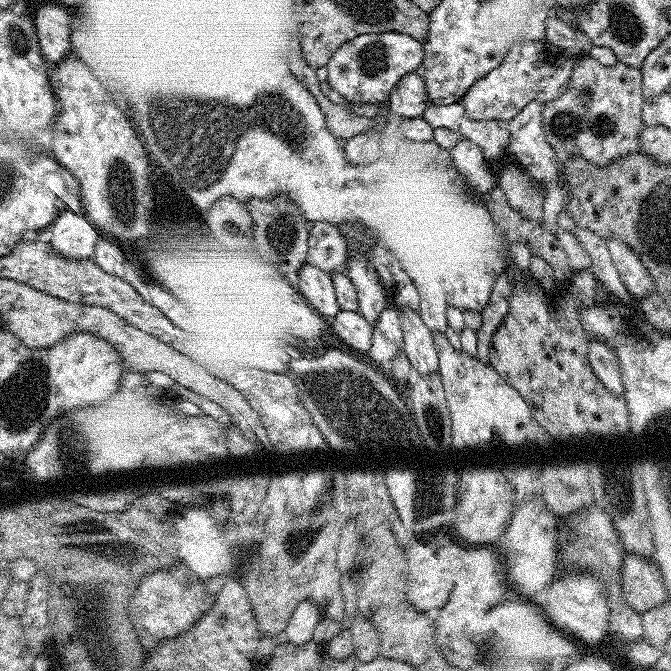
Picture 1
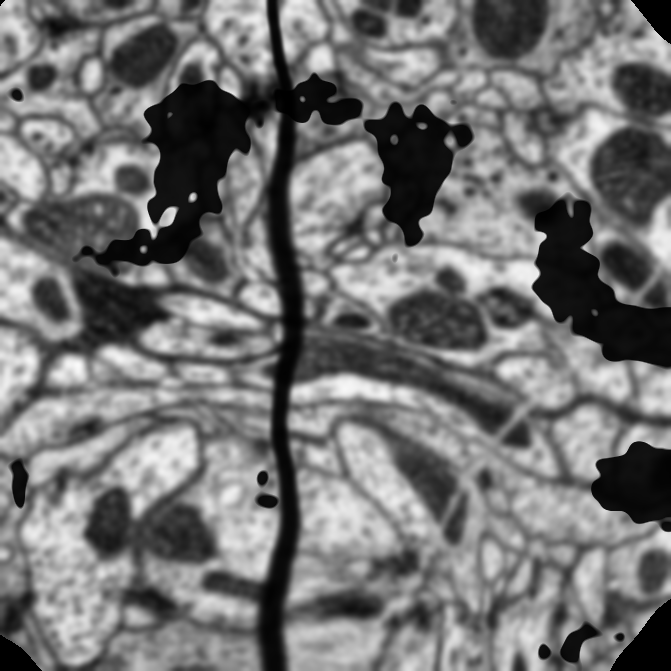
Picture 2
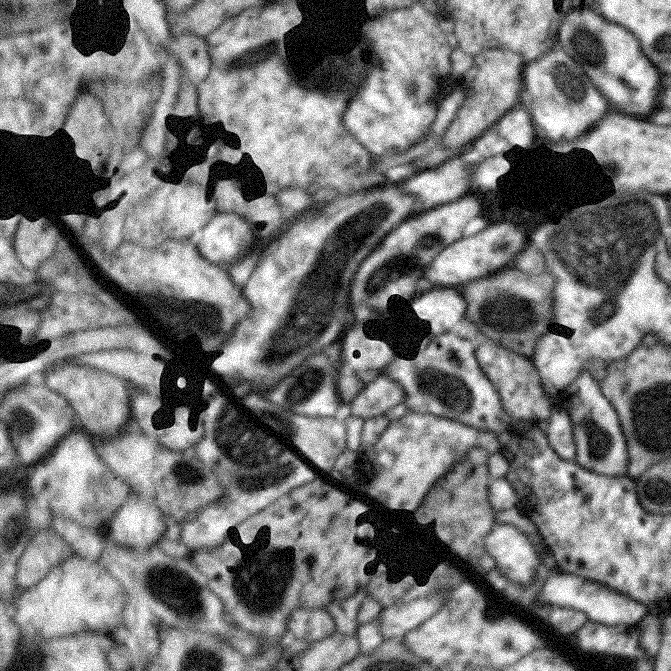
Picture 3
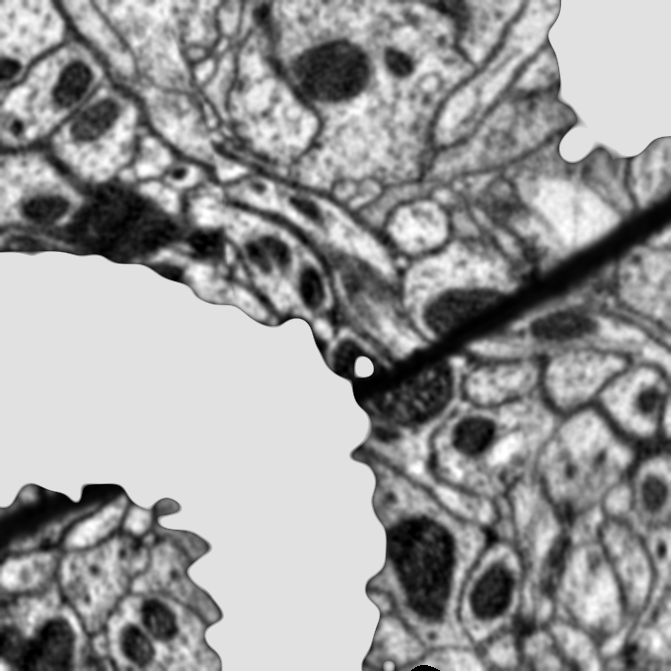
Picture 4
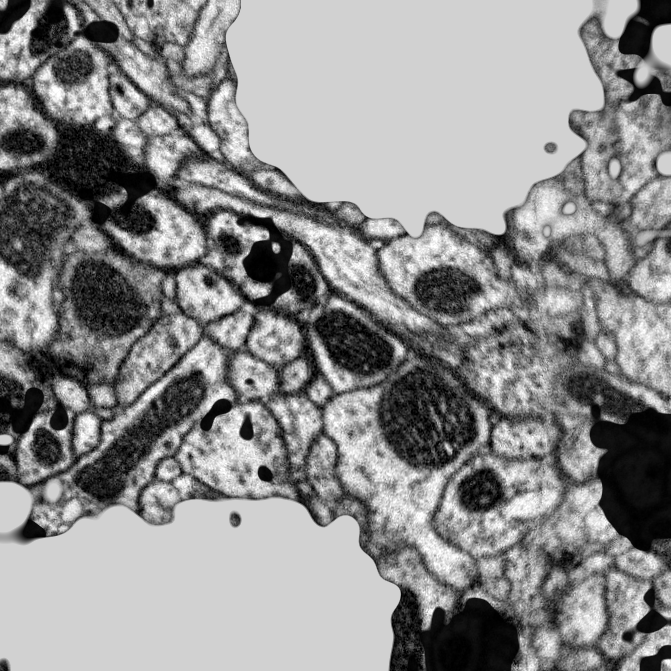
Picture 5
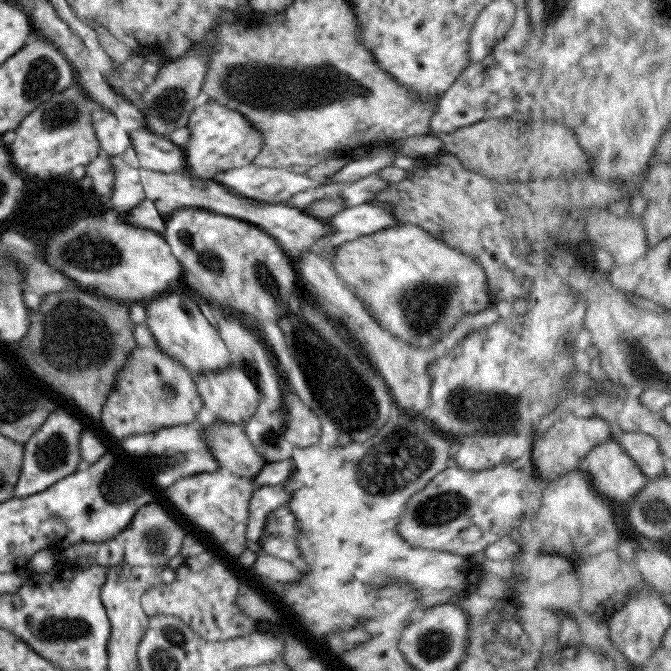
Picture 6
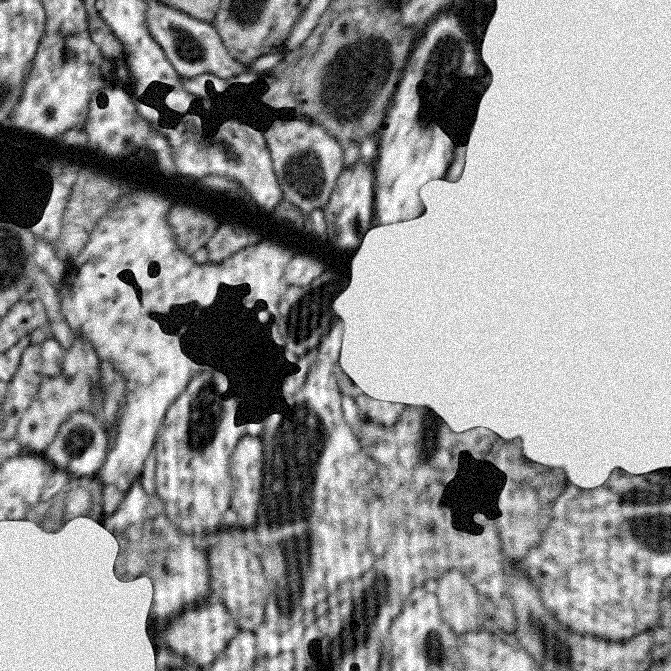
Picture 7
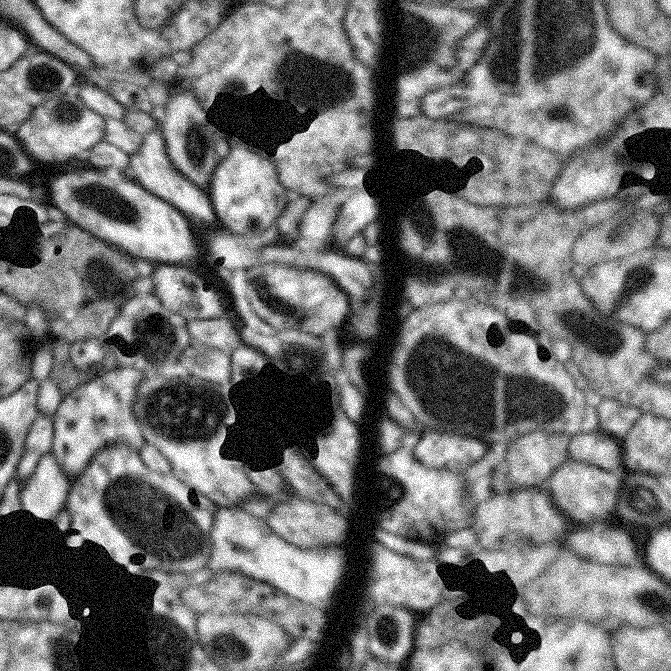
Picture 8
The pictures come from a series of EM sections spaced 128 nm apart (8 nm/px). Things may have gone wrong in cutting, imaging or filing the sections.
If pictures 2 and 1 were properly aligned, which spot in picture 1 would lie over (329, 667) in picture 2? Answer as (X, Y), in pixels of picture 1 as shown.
(115, 549)

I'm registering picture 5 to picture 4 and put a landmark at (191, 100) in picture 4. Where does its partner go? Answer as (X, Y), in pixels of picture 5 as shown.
(167, 51)

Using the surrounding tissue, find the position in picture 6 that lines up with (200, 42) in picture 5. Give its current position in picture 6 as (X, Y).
(192, 52)

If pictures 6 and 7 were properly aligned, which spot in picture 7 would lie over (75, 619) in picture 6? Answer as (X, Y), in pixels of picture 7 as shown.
(46, 99)

